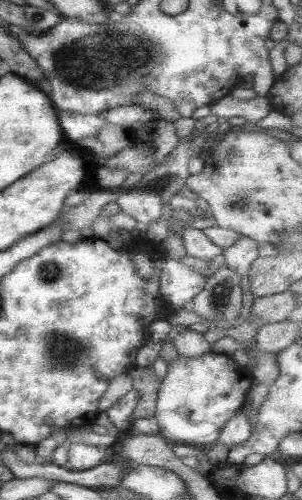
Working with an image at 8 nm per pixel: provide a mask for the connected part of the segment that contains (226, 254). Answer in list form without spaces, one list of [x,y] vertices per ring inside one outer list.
[[[240,236],[236,241],[222,250],[224,267],[232,270],[236,276],[244,277],[248,274],[250,266],[258,258],[258,247],[260,245],[249,237]]]

